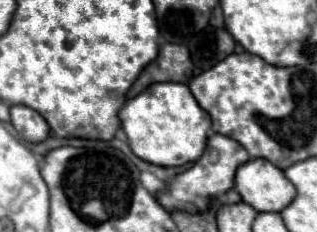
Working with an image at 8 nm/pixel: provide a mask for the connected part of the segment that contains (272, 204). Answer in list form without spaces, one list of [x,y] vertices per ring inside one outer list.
[[[251,159],[237,169],[235,191],[255,211],[281,211],[295,197],[293,183],[265,159]]]

